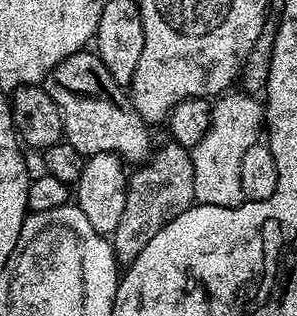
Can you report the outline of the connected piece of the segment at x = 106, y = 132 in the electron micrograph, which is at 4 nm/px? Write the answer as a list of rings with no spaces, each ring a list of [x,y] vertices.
[[[86,49],[78,50],[73,56],[61,60],[61,64],[49,71],[41,83],[61,112],[64,139],[84,156],[117,154],[127,164],[146,162],[153,153],[148,123],[131,103],[128,91],[109,76],[99,55],[87,53]]]

